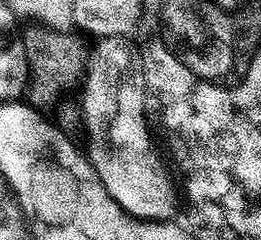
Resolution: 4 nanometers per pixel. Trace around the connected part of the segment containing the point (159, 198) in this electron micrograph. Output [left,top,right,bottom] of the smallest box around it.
[81,37,179,221]

